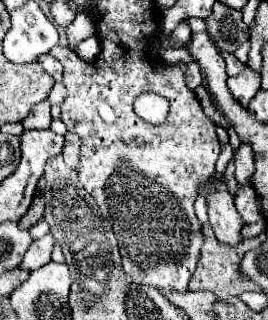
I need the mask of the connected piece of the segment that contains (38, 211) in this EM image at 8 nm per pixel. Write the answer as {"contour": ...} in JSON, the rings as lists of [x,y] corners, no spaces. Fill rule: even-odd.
{"contour":[[[36,194],[30,210],[28,210],[26,216],[18,222],[18,226],[22,226],[22,228],[28,230],[28,228],[32,228],[42,216],[44,216],[44,198],[42,198],[42,194]]]}

